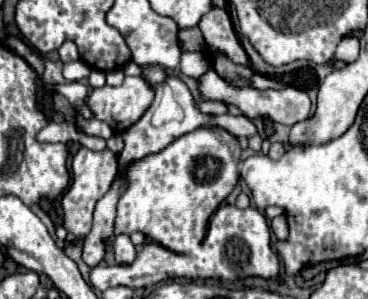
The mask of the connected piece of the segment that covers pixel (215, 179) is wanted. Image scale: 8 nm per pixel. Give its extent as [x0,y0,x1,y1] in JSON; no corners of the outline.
[115,127,241,253]

